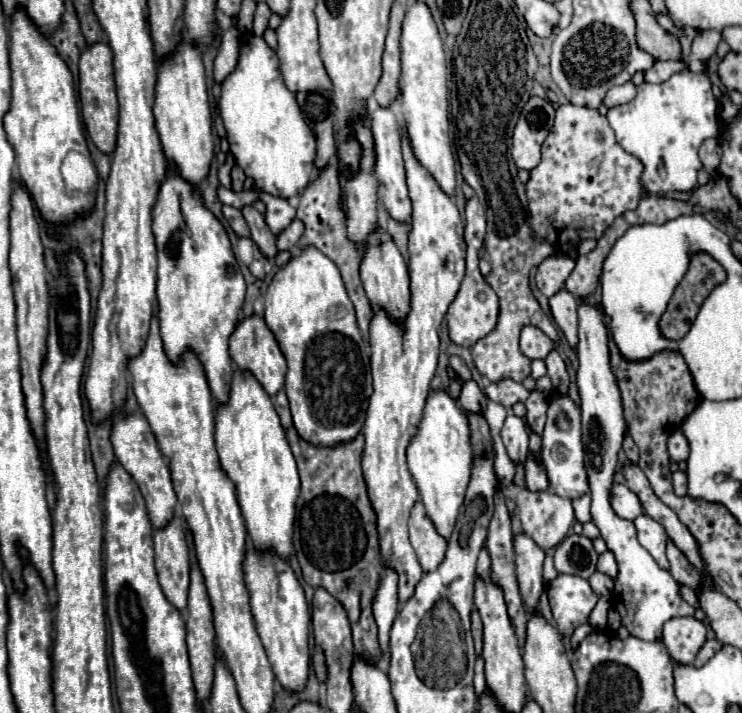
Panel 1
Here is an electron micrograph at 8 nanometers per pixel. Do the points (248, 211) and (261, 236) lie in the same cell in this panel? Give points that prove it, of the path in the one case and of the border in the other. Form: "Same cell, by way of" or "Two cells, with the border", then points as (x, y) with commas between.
Same cell, by way of (253, 225)

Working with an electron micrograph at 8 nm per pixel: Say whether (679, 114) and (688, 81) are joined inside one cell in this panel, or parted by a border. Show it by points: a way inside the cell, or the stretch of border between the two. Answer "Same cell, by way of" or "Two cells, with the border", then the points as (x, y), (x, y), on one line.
Same cell, by way of (686, 99)

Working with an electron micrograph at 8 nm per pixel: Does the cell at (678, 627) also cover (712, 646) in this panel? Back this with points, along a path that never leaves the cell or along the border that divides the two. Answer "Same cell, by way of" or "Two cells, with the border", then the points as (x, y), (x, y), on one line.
Two cells, with the border (692, 665), (692, 663), (695, 661), (695, 658), (697, 657), (697, 654), (699, 653), (699, 650), (701, 649), (701, 646), (703, 646), (706, 640)

